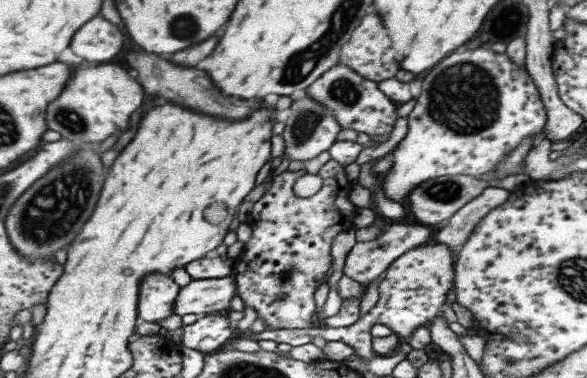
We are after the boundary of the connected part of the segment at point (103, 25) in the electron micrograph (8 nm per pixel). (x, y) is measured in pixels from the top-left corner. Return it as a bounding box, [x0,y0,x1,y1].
[68,16,124,62]

